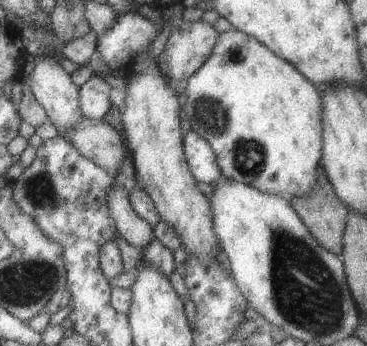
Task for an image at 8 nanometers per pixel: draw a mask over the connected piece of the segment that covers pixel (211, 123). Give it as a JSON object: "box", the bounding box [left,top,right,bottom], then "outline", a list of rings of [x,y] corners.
{"box":[184,28,322,199],"outline":[[[234,28],[219,33],[207,60],[186,81],[184,111],[192,130],[211,145],[221,176],[287,199],[312,192],[321,160],[322,100],[313,83],[291,63]]]}

